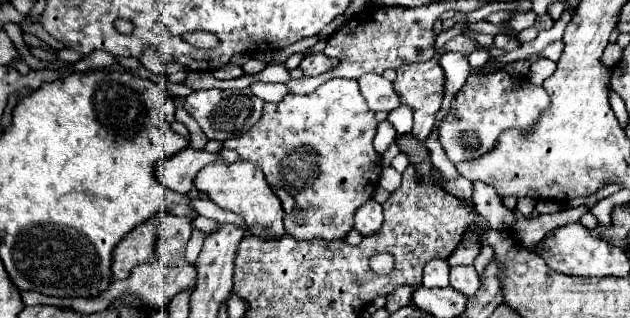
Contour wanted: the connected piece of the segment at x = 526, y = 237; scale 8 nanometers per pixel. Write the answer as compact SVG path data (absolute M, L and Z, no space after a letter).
M578 206L578 208L566 208L558 214L542 214L542 216L536 216L536 218L520 218L512 232L514 236L526 246L534 246L538 244L548 232L552 232L554 228L560 228L560 226L566 226L570 222L578 222L580 216L588 210L588 206Z

